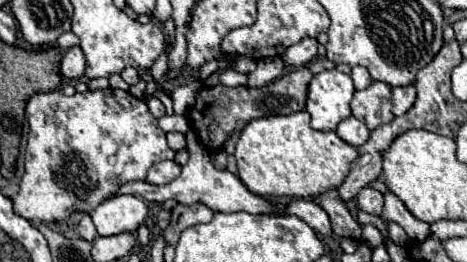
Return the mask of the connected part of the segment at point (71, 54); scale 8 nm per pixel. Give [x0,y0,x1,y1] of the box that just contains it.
[61,46,85,78]

